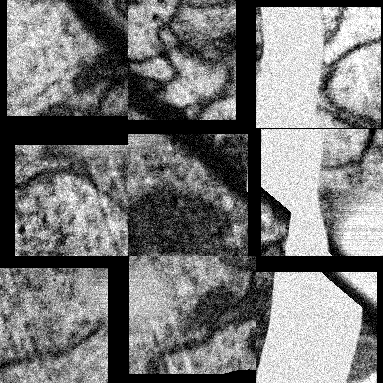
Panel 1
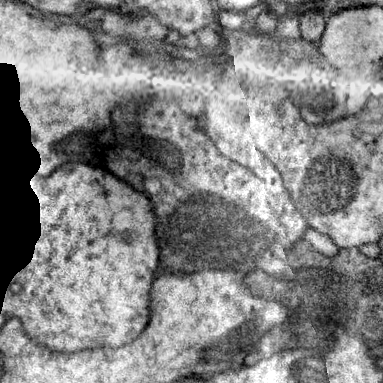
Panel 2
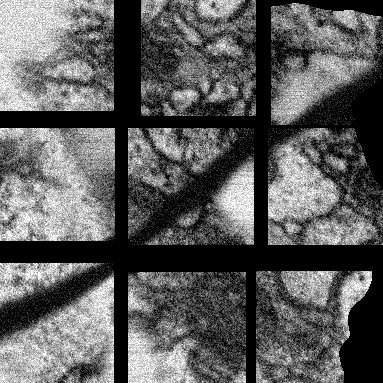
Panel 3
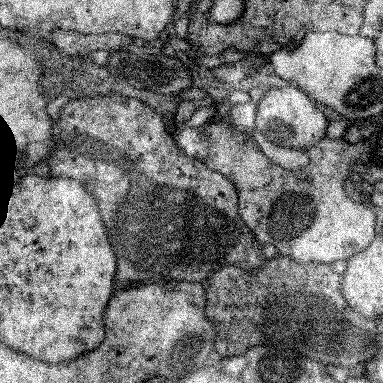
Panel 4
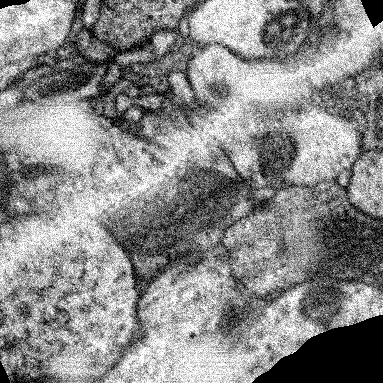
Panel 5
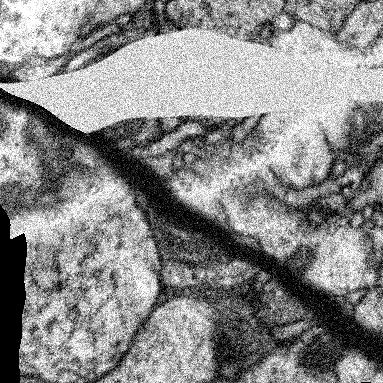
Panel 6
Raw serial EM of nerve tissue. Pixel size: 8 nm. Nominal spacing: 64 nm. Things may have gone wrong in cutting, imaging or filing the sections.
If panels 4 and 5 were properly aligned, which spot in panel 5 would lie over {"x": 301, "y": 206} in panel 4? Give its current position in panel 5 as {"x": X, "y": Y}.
{"x": 287, "y": 136}

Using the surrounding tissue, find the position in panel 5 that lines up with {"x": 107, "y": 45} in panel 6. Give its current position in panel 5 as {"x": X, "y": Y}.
{"x": 36, "y": 71}

